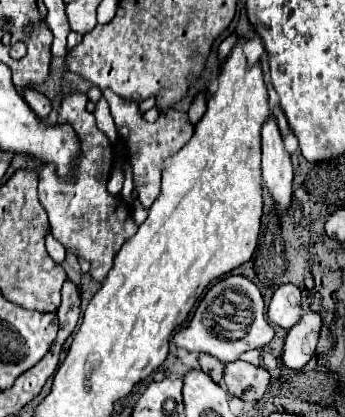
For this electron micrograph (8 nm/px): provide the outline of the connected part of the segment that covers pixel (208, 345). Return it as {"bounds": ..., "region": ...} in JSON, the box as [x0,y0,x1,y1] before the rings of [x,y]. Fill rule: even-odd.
{"bounds":[174,276,274,364],"region":[[[226,276],[202,296],[192,320],[174,334],[174,344],[188,352],[206,352],[226,364],[248,350],[266,346],[272,338],[274,328],[264,316],[260,290],[246,276]]]}

